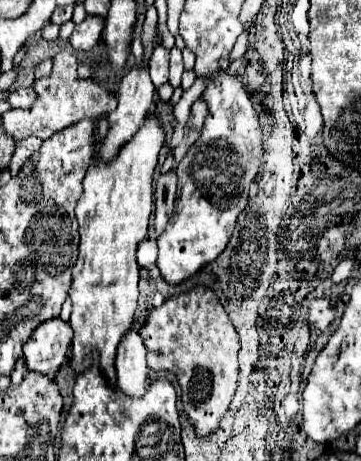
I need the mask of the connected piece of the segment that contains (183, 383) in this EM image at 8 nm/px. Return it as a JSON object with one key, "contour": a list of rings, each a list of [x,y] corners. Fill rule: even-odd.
{"contour":[[[198,285],[188,293],[180,293],[154,309],[146,323],[138,329],[146,347],[148,369],[160,373],[170,371],[176,375],[182,389],[180,401],[198,437],[212,435],[228,411],[236,385],[238,385],[238,351],[240,337],[220,305],[212,289]]]}

